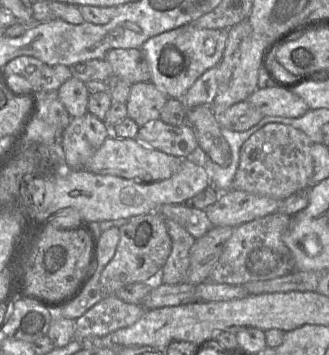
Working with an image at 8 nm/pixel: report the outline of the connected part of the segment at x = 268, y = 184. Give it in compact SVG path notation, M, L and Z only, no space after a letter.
M270 123L252 134L240 149L240 159L232 190L284 201L292 194L309 189L313 176L312 141L301 130Z

